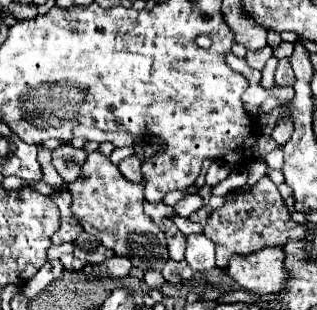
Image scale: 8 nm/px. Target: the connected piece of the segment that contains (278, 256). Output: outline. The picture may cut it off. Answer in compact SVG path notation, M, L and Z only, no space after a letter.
M265 247L249 255L233 255L223 271L247 293L275 293L283 287L283 279L287 277L283 257L281 247Z

